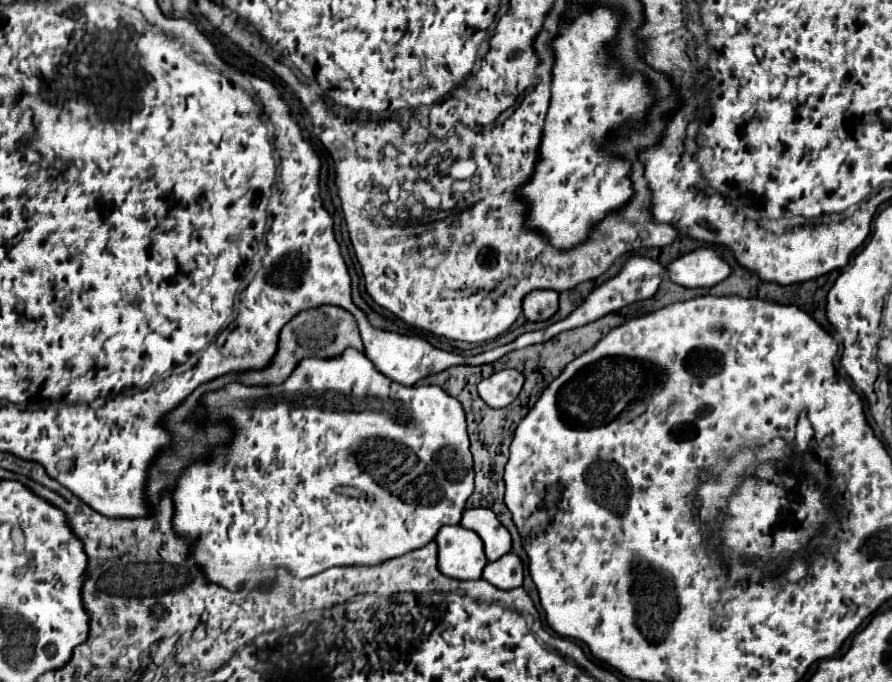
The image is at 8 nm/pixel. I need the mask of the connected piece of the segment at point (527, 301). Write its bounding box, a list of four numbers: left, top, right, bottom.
[523,290,559,322]

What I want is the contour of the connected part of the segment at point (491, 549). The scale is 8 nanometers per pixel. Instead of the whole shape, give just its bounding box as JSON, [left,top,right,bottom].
[461,508,511,562]

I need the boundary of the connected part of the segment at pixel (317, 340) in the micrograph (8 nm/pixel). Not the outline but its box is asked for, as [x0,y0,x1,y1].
[211,306,363,390]

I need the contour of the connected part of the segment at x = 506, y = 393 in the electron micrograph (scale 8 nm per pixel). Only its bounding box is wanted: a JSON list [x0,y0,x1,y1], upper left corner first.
[479,370,523,408]

